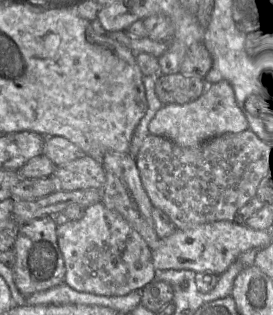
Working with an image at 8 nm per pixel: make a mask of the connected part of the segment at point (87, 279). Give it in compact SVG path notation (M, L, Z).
M102 202L87 207L80 220L68 220L58 225L57 242L66 268L65 283L77 291L102 296L124 296L142 290L155 280L157 271L152 262L152 250L121 214L108 209Z

